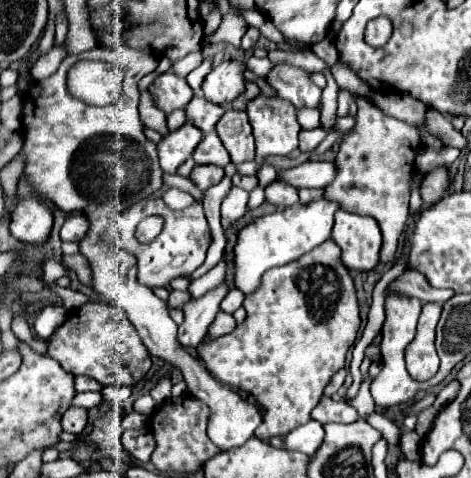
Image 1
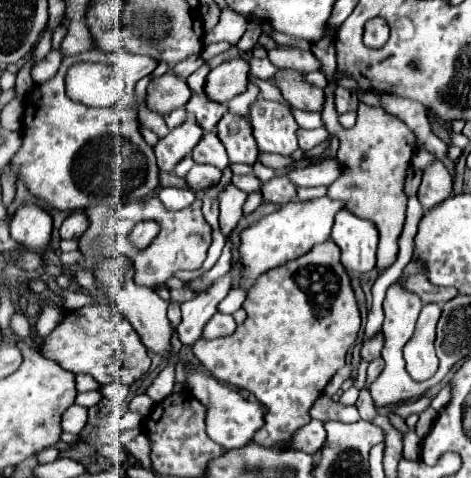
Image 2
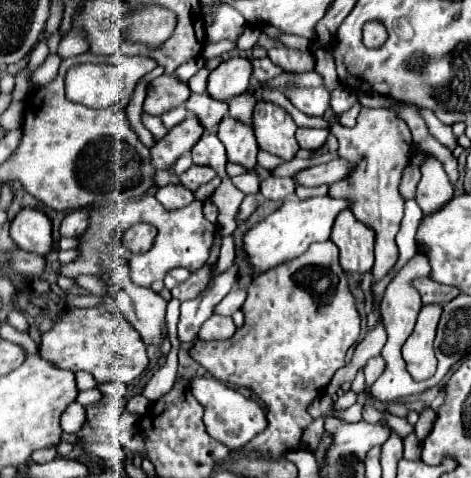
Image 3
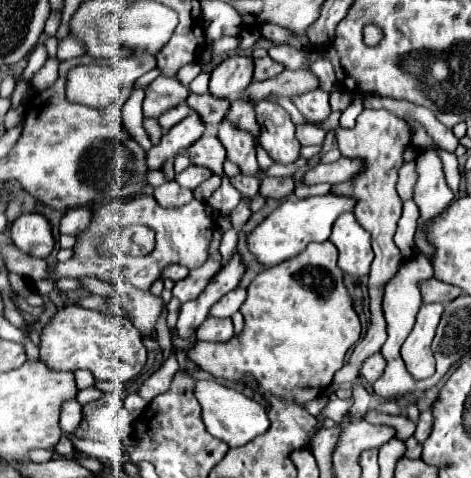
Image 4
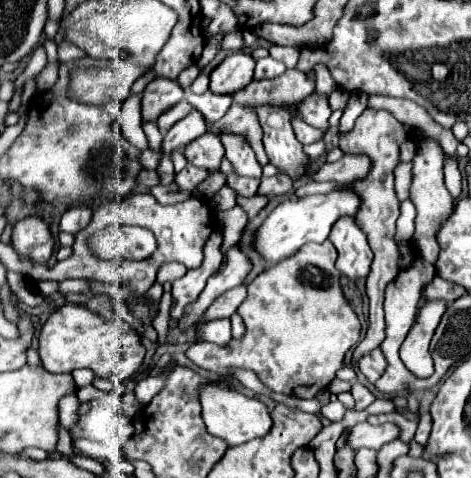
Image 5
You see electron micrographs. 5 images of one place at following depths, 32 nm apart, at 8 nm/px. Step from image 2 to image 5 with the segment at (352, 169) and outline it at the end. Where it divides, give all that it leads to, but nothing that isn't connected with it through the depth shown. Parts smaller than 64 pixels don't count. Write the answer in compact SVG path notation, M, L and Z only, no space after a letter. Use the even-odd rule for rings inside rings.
M366 108L358 116L356 126L350 132L340 134L340 150L344 154L364 154L372 160L372 168L364 180L356 180L356 184L342 186L342 190L352 190L362 200L358 208L358 226L368 234L368 242L374 252L374 262L372 262L368 282L366 282L366 294L370 298L370 326L366 332L366 338L354 350L354 358L352 358L354 366L358 366L360 356L366 356L374 348L380 348L380 344L386 338L386 332L384 332L386 324L384 324L384 310L382 310L384 288L396 278L400 270L396 264L398 252L396 252L396 242L394 242L396 220L400 214L400 200L394 192L394 168L396 164L400 164L400 144L406 140L408 140L408 132L402 122L398 122L386 110L372 110L372 108Z

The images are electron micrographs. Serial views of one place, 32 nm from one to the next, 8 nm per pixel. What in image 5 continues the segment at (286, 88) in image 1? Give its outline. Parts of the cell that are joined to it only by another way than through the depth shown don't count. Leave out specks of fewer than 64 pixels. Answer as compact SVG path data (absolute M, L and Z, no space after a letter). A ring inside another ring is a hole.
M314 92L310 96L306 96L300 104L298 104L298 112L302 114L304 122L314 126L314 128L320 128L320 130L328 130L328 118L332 114L330 106L328 106L328 98Z

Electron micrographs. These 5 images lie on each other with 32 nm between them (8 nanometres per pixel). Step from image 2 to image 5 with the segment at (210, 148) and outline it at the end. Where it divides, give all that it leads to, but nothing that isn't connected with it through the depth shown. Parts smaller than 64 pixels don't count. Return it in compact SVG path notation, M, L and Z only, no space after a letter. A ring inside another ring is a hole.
M206 132L204 136L196 138L196 142L188 144L184 150L184 156L188 158L190 164L198 168L220 168L220 162L224 158L224 146L216 134Z

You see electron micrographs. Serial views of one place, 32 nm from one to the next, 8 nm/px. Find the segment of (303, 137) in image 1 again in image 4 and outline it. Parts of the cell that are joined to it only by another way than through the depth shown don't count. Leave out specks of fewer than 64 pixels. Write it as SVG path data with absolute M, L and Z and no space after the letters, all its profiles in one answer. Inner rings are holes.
M300 124L296 126L296 138L302 146L318 146L324 142L326 130L320 130L316 126L308 126L308 124Z

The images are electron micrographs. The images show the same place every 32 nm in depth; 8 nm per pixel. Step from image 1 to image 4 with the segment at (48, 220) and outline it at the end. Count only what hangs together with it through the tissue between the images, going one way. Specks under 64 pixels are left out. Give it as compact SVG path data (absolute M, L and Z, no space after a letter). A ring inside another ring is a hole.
M24 212L10 224L10 238L16 248L36 258L48 258L54 248L50 222L36 212Z

